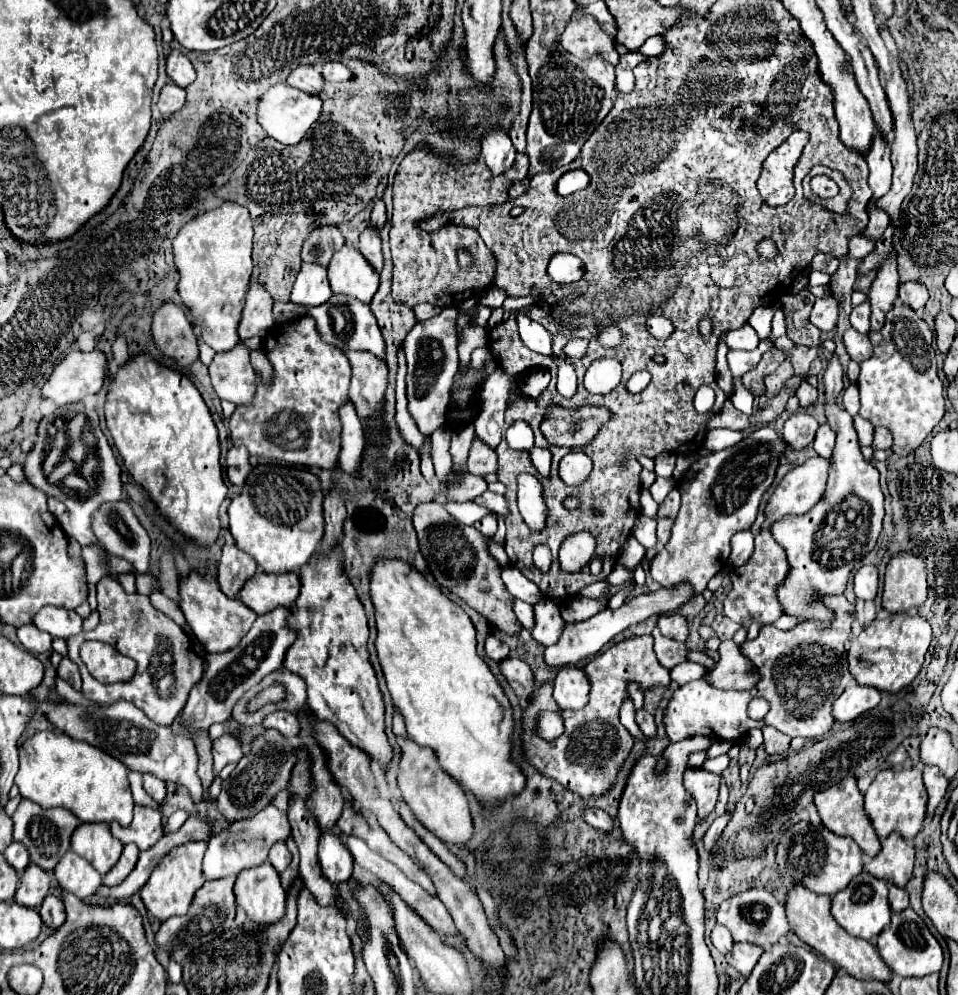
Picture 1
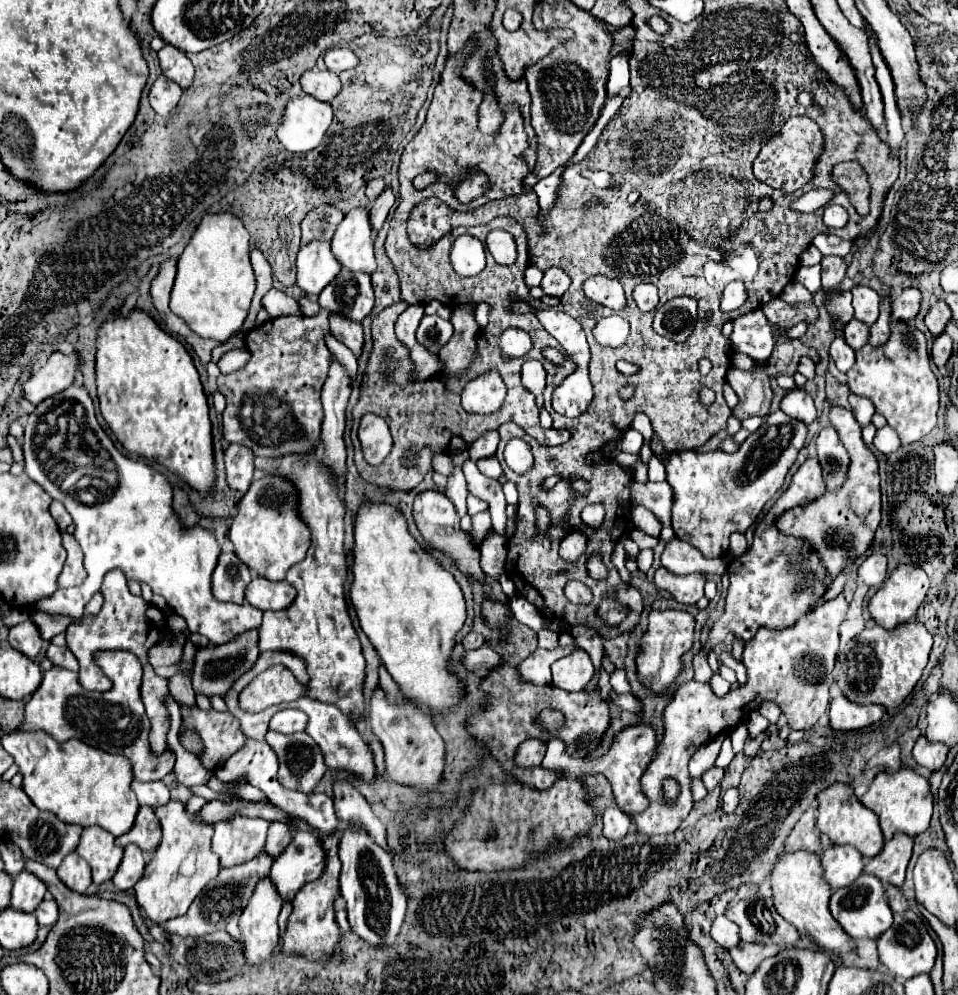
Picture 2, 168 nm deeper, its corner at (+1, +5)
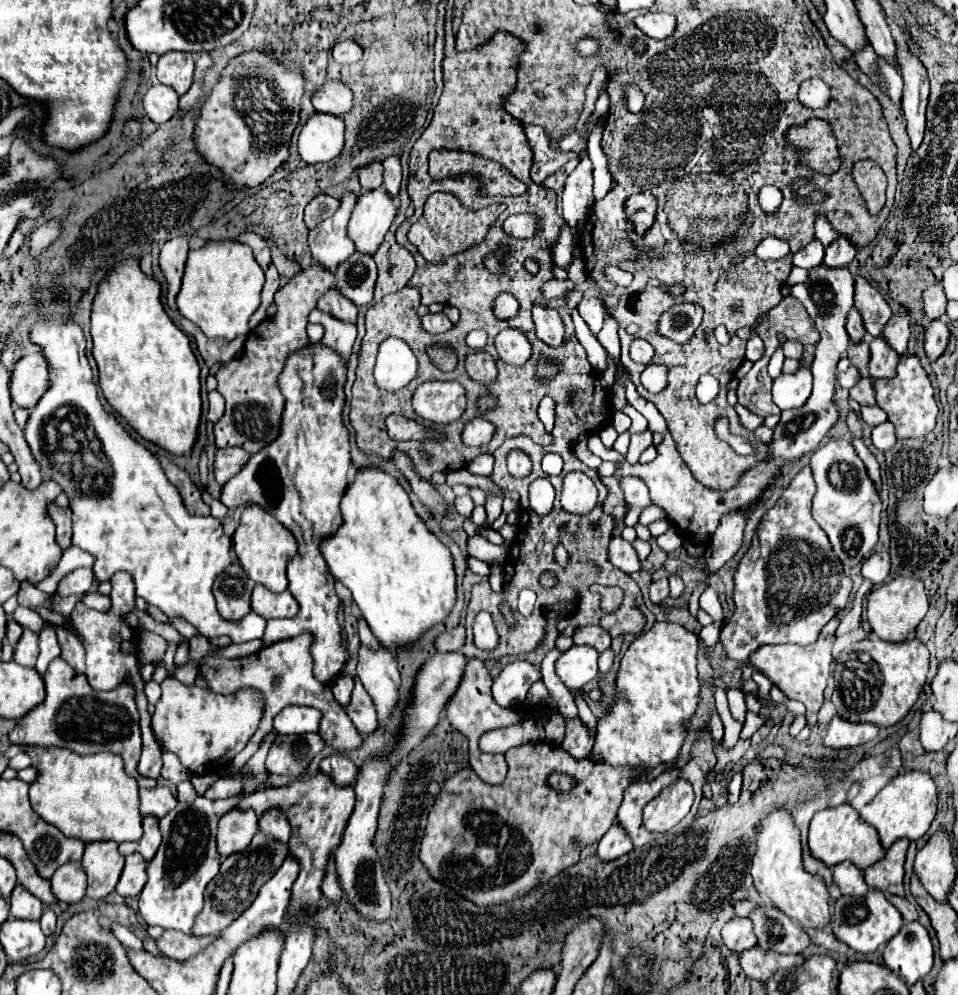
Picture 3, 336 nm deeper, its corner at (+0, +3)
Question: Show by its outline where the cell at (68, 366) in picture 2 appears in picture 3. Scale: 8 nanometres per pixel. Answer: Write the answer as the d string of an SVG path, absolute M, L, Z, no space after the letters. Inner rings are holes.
M39 351L21 357L15 363L11 383L9 383L13 403L25 409L33 409L39 397L43 395L43 391L47 391L49 387L47 375L49 375L47 363Z

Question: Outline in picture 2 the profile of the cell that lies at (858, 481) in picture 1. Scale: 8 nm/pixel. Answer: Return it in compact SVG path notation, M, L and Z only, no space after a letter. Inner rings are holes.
M830 405L828 417L832 427L838 431L846 451L850 453L850 469L846 473L846 481L838 493L824 493L820 499L806 507L794 507L778 515L776 525L780 533L806 541L818 553L834 581L838 573L846 569L846 557L850 557L850 553L858 553L858 557L862 557L874 539L874 533L880 525L880 475L878 459L864 445L860 425L854 421L854 415L840 405Z

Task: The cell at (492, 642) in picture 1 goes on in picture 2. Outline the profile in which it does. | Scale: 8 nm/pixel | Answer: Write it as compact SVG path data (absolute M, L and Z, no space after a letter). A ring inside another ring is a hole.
M468 633L464 639L462 639L462 645L466 647L466 649L478 649L478 647L482 647L486 643L486 639L484 639L484 635L480 635L480 633Z

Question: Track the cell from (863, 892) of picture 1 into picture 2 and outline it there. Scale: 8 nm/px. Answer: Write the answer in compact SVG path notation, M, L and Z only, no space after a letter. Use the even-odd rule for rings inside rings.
M862 873L852 885L842 887L832 893L830 913L852 939L860 939L860 937L878 939L892 925L892 911L886 901L884 885L882 881L878 881L878 877L868 875L868 873Z

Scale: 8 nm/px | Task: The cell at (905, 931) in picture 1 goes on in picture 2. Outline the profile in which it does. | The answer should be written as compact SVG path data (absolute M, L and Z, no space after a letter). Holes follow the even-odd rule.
M904 911L904 913L896 913L894 915L894 925L882 933L882 937L878 937L878 955L880 961L896 975L902 979L910 979L922 973L930 973L936 961L936 945L932 941L932 937L928 935L922 919L914 913L914 911Z

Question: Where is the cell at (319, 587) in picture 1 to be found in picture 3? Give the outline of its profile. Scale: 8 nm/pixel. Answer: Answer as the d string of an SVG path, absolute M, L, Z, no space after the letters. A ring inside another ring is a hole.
M309 343L305 349L293 351L287 361L285 367L279 375L279 389L285 397L285 411L283 411L283 419L281 419L281 427L279 427L279 439L275 439L275 443L269 443L267 447L263 447L263 451L255 453L249 457L249 461L245 463L243 471L239 471L235 477L231 477L223 487L221 487L221 503L227 507L247 507L251 503L257 503L259 507L263 507L267 513L271 513L277 521L281 521L297 539L297 555L291 559L291 563L287 565L287 579L289 579L289 591L293 597L297 597L299 601L299 613L291 619L271 619L267 621L267 631L263 635L265 645L275 643L279 639L289 639L295 637L299 633L311 631L315 641L311 647L311 655L315 661L313 667L313 675L317 681L321 683L329 683L333 681L339 671L343 671L345 661L347 661L347 651L341 645L343 641L343 627L339 625L337 619L337 609L339 609L339 599L335 595L335 579L319 551L321 539L325 535L331 535L333 531L337 531L337 527L341 525L341 511L339 511L339 503L341 497L347 489L347 471L351 465L351 455L349 455L349 431L343 425L343 405L345 405L345 387L347 381L347 361L339 359L339 355L335 355L335 351L331 351L331 347L323 347L323 343Z

